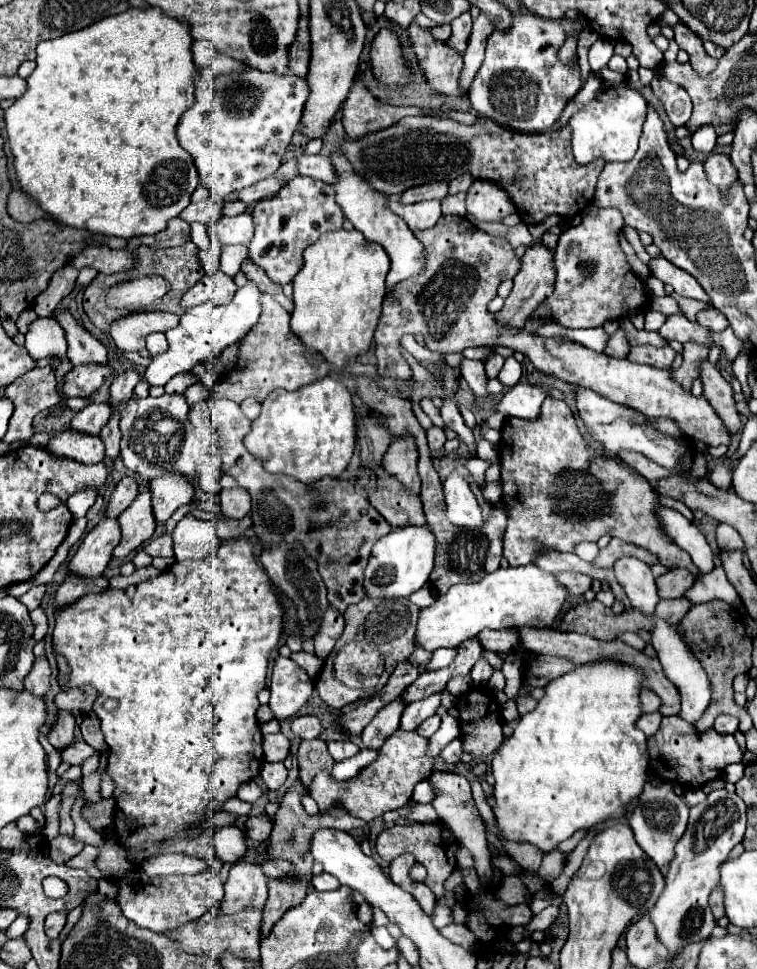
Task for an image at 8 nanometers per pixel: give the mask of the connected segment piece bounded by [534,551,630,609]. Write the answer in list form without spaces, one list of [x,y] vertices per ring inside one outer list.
[[[544,551],[536,557],[534,565],[538,565],[540,569],[544,571],[574,571],[590,576],[592,579],[598,579],[600,582],[608,581],[610,589],[614,591],[616,599],[622,601],[624,609],[630,607],[630,601],[626,599],[626,593],[622,591],[620,583],[616,581],[614,577],[614,571],[612,569],[598,569],[593,566],[592,563],[586,563],[586,561],[580,561],[578,557],[574,555],[566,555],[566,553],[556,553],[556,551]]]

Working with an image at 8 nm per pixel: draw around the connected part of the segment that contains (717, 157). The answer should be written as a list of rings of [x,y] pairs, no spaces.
[[[710,153],[706,163],[704,163],[704,167],[706,167],[708,179],[714,185],[718,185],[722,189],[722,193],[726,193],[728,185],[732,181],[736,181],[738,171],[734,171],[734,165],[730,163],[730,157],[724,155],[724,153]]]

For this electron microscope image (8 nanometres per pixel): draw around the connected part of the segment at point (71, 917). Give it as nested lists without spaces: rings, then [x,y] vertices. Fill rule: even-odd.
[[[82,903],[81,905],[79,905],[78,907],[76,907],[75,909],[69,912],[66,927],[64,927],[64,931],[62,931],[62,935],[60,935],[60,939],[66,939],[66,935],[70,933],[70,931],[74,928],[74,925],[76,925],[76,923],[78,922],[84,906],[85,904]]]

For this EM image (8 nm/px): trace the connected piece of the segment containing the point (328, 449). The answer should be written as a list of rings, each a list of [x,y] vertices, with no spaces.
[[[324,377],[298,391],[276,389],[262,403],[262,415],[252,423],[244,445],[262,461],[268,473],[290,475],[302,483],[314,483],[322,477],[338,479],[348,467],[356,445],[352,397],[332,377]]]

